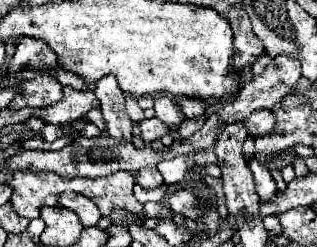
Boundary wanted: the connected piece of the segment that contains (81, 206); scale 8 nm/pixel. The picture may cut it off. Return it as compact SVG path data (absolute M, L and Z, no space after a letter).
M62 195L60 197L60 205L70 209L70 211L74 211L80 217L84 227L94 227L102 217L98 207L96 207L96 203L92 203L92 199L84 197L84 195L82 197L64 197Z

